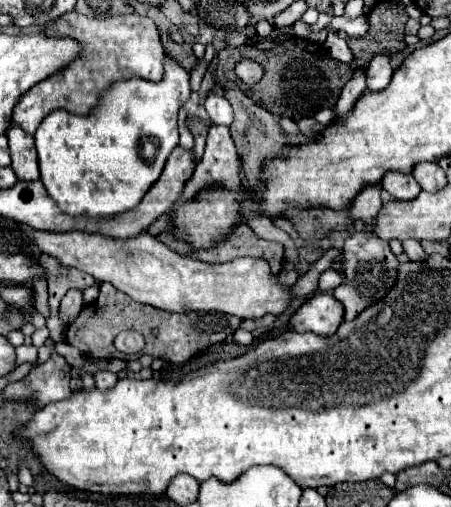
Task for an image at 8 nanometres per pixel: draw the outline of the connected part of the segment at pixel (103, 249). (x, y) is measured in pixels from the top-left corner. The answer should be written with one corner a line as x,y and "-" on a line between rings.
34,231
34,245
56,257
66,267
76,267
88,275
92,275
96,281
108,281
118,291
130,295
138,303
148,303
152,307
158,307
162,311
222,311
228,315
236,315
240,319
262,319
264,315
280,315
292,301
290,287
284,287
276,275
272,275
270,265
264,259
254,257
242,257
234,259
234,263
204,263
192,257
178,255
176,251
168,249
164,243
160,243
156,237
142,233
140,237
120,241
104,235
90,235
82,231
72,233
48,233
48,231

